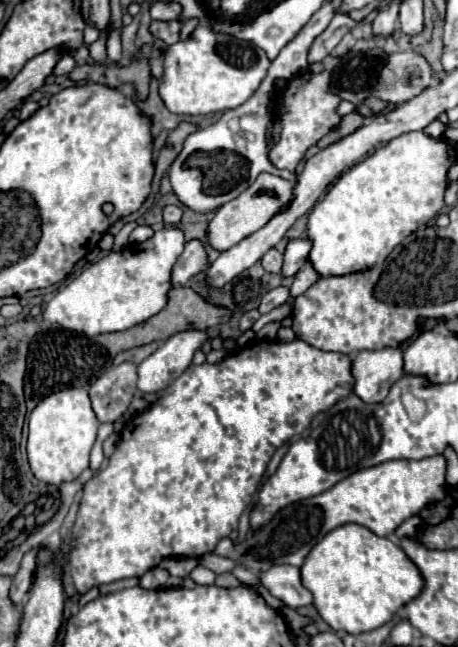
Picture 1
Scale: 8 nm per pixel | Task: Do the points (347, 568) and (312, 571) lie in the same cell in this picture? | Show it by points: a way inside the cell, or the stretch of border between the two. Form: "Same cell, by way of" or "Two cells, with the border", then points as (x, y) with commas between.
Same cell, by way of (329, 567)

